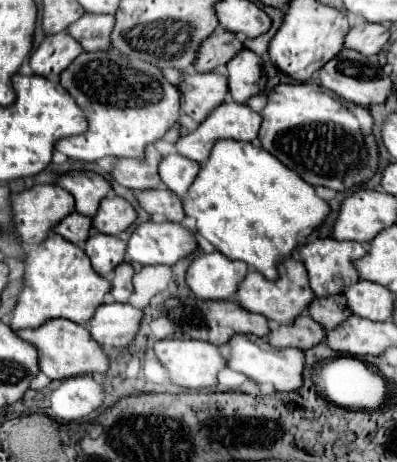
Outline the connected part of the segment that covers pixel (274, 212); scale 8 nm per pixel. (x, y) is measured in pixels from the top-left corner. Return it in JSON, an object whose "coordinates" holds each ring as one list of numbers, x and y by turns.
{"coordinates":[[218,140,208,160,200,166,200,172,186,198,182,200,186,216,196,220,196,230,210,244,216,246,230,260,242,260,252,270,258,270,266,278,276,278,276,258,280,254,292,254,300,244,306,242,308,234,322,224,328,216,328,204,316,196,314,188,304,182,296,172,288,170,278,158,272,158,266,150,260,150,252,142,240,140]]}

